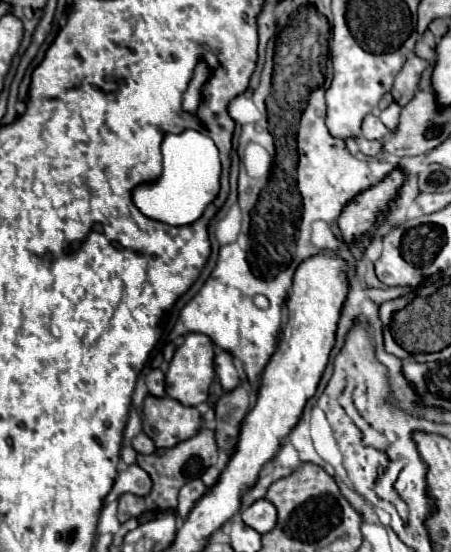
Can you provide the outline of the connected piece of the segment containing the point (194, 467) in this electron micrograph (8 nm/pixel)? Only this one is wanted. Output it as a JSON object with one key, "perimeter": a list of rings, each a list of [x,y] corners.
{"perimeter":[[[202,427],[194,437],[178,443],[176,447],[170,449],[156,449],[150,455],[138,455],[138,465],[150,475],[152,479],[152,489],[150,495],[138,497],[132,493],[124,493],[118,499],[118,521],[124,523],[130,517],[138,517],[144,511],[160,511],[160,513],[174,513],[178,507],[178,491],[180,487],[190,481],[202,477],[202,473],[210,467],[216,465],[218,461],[218,445],[216,445],[216,433],[208,427]]]}

